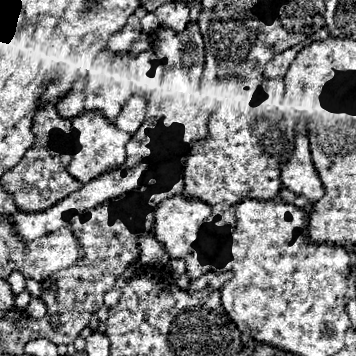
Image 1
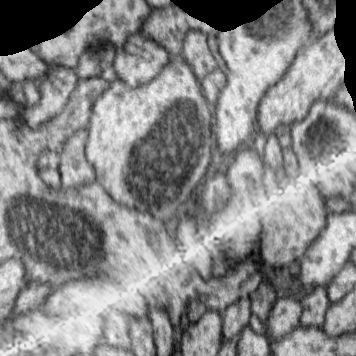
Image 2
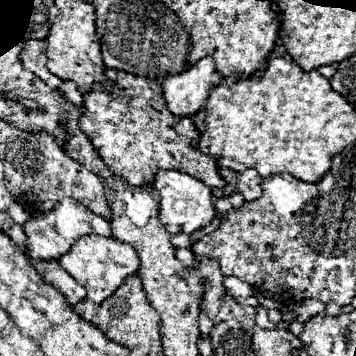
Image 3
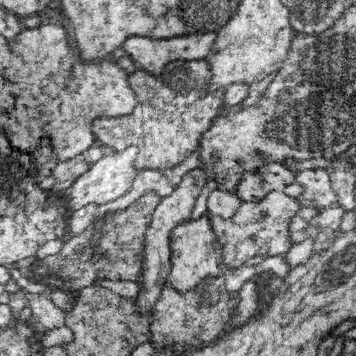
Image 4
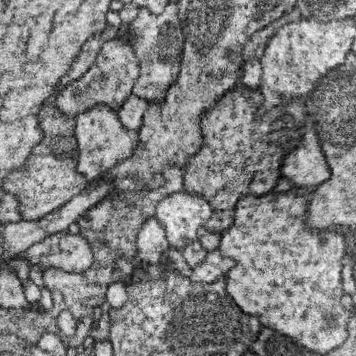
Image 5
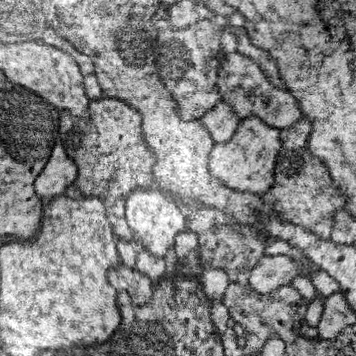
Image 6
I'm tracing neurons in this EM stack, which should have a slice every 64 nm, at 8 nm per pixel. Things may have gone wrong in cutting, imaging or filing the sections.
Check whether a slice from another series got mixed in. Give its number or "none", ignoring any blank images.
2

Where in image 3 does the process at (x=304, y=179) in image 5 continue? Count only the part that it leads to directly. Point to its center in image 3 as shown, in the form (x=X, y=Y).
(x=185, y=95)

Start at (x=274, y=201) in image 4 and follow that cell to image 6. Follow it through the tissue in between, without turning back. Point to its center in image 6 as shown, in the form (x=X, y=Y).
(x=242, y=83)

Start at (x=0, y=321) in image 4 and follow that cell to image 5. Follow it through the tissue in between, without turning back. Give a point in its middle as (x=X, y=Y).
(x=51, y=344)

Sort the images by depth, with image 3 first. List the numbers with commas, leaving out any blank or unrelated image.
3, 6, 5, 1, 4

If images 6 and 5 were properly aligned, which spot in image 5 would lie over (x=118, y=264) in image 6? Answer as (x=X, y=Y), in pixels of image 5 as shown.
(x=223, y=248)

